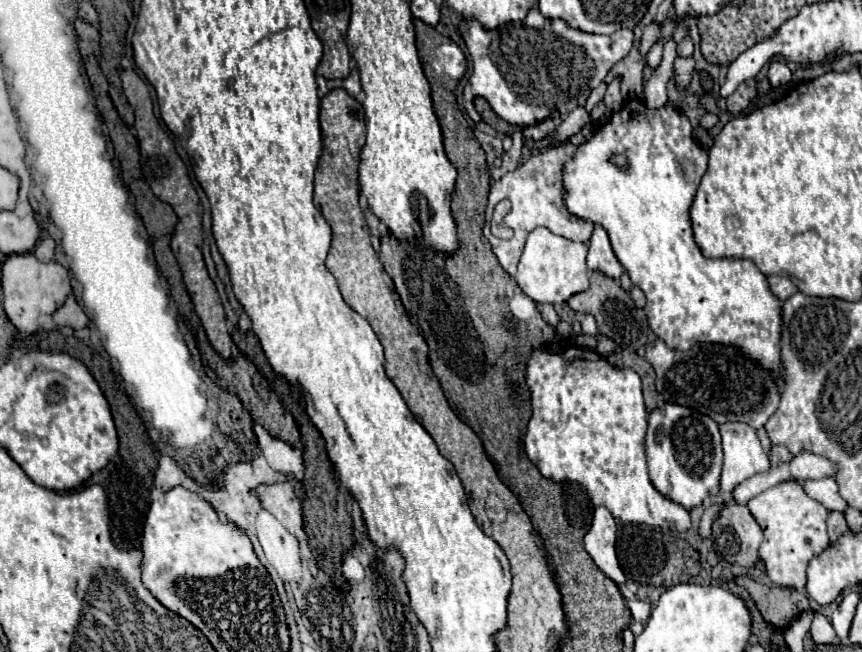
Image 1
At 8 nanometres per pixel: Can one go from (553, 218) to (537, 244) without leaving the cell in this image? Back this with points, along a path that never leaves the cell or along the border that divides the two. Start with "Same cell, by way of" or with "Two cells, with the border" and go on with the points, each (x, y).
Two cells, with the border (514, 277), (528, 236), (536, 228), (548, 227), (558, 236), (563, 236), (574, 242), (588, 244)

